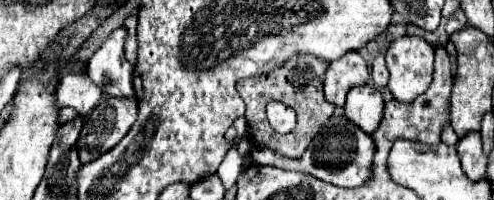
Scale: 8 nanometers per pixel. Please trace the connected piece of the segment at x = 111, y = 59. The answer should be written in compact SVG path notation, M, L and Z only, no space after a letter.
M115 29L87 61L87 75L111 97L135 97L133 65L125 61L125 31Z

